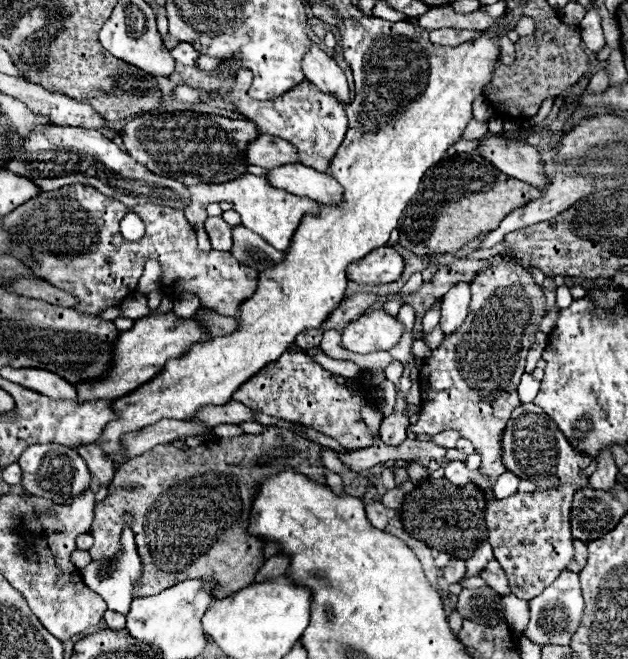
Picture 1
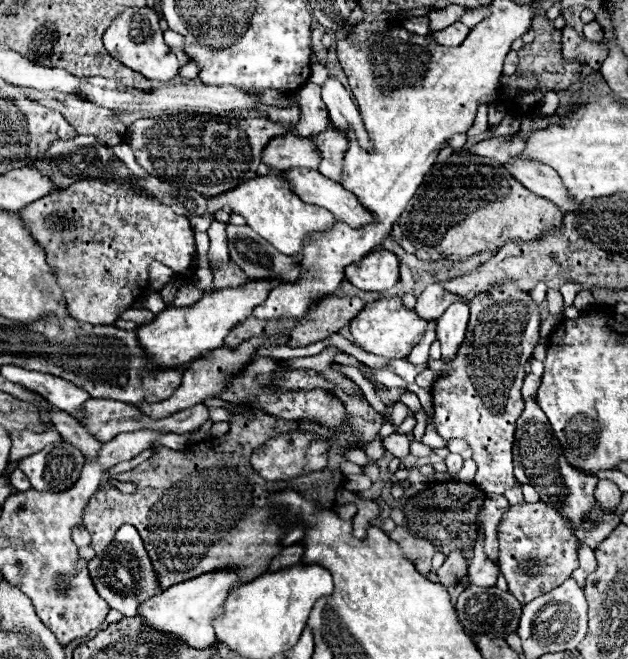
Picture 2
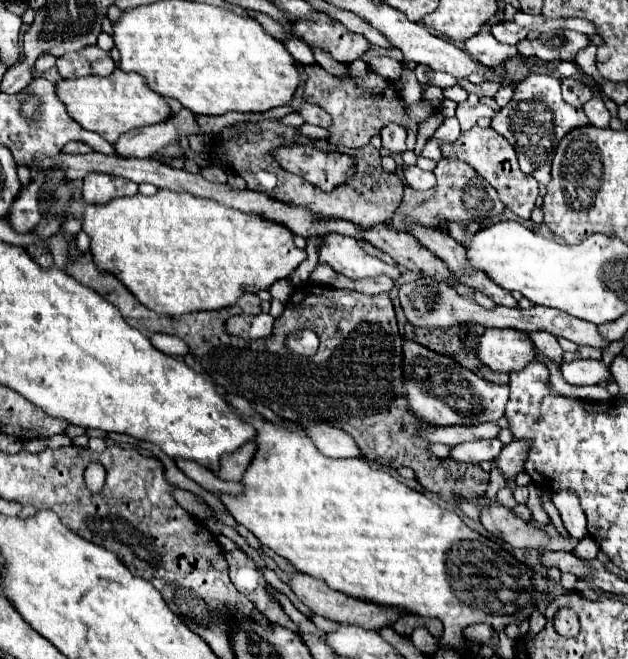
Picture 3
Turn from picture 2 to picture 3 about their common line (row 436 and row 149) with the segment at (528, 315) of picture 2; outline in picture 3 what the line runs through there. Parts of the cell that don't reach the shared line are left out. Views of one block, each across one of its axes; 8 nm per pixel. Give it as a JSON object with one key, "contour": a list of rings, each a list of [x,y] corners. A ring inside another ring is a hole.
{"contour":[[[474,126],[468,134],[462,134],[454,144],[444,144],[442,154],[446,158],[464,160],[472,168],[476,168],[476,172],[498,192],[500,200],[504,202],[504,206],[508,210],[512,210],[522,220],[530,220],[534,202],[538,198],[538,182],[532,180],[532,176],[520,172],[520,168],[516,164],[516,152],[508,144],[508,140],[504,140],[504,136],[500,136],[492,128]]]}

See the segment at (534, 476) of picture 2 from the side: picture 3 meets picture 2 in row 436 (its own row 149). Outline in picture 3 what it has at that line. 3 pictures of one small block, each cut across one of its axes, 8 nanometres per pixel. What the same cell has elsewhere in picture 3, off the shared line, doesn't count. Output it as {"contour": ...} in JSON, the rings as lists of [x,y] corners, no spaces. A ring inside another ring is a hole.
{"contour":[[[532,74],[516,88],[518,92],[512,96],[508,106],[498,110],[492,118],[492,128],[516,148],[520,170],[534,176],[540,184],[546,186],[550,182],[550,166],[560,140],[570,130],[586,126],[588,118],[582,108],[572,108],[562,100],[558,78]]]}

